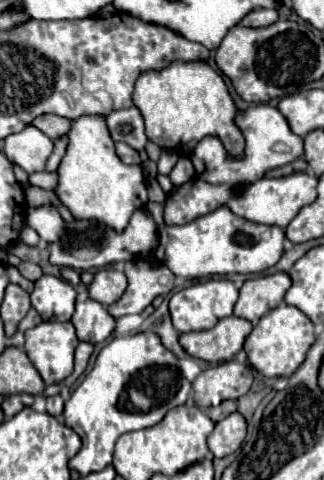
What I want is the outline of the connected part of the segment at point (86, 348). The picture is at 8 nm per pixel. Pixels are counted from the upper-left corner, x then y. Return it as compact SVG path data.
M80 342L80 344L78 344L78 348L76 348L76 360L74 360L74 372L72 372L72 376L66 378L62 384L70 386L70 384L72 384L72 382L86 370L92 350L94 350L94 346L92 346L90 342Z

